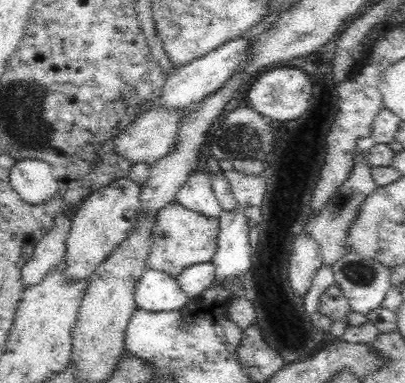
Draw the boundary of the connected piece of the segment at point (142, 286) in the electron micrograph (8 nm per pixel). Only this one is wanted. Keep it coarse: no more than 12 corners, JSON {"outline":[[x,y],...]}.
{"outline":[[147,268],[135,284],[136,307],[178,312],[189,299],[176,278]]}

